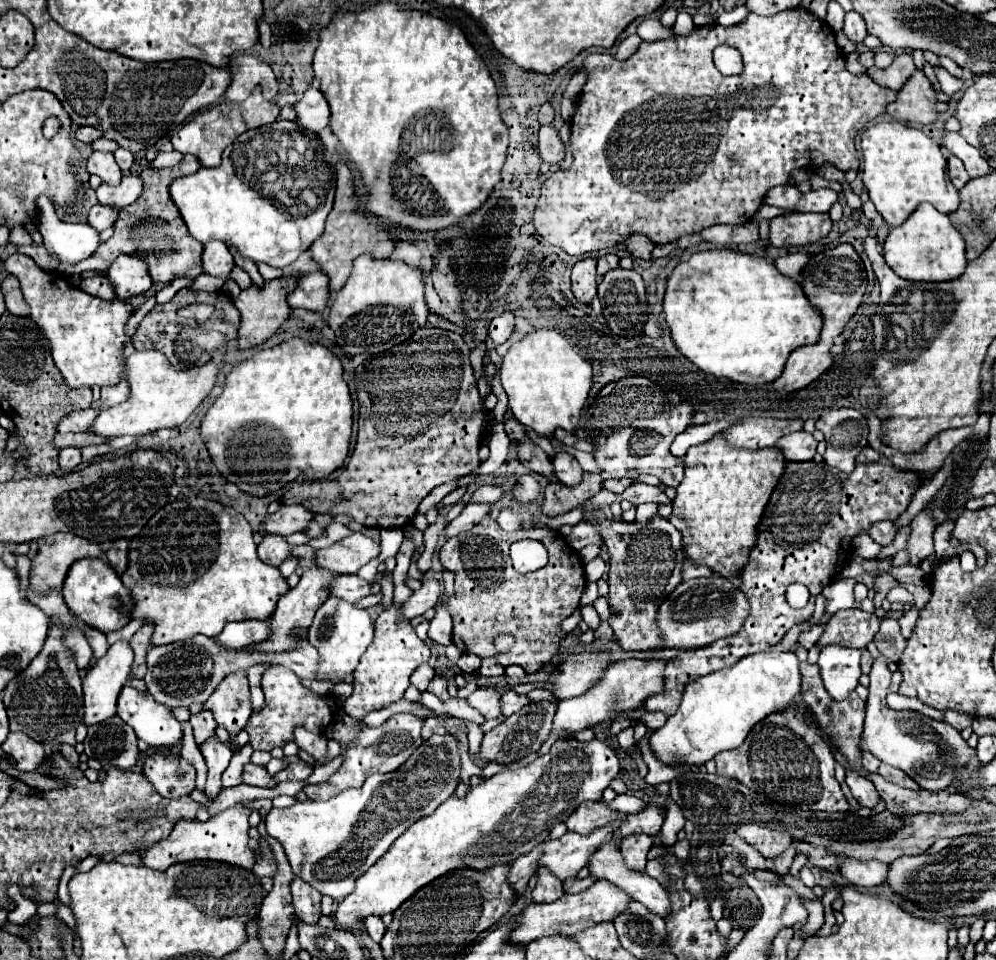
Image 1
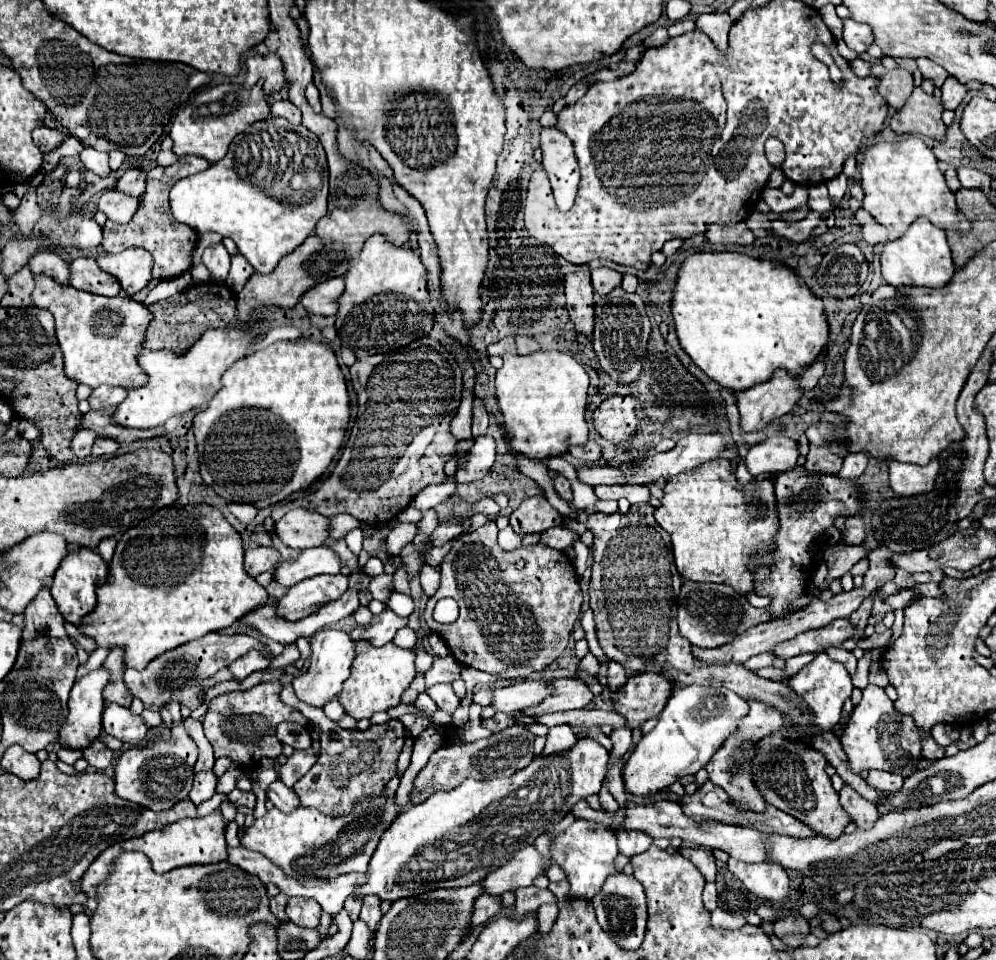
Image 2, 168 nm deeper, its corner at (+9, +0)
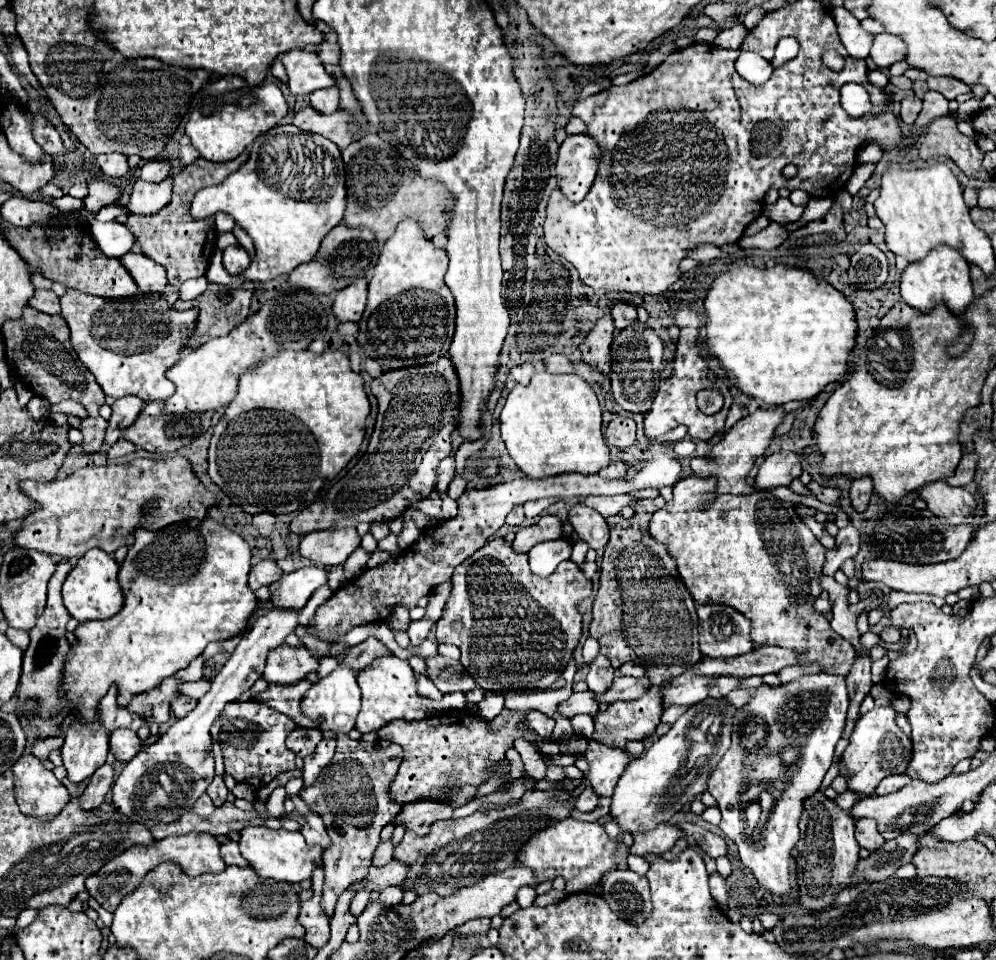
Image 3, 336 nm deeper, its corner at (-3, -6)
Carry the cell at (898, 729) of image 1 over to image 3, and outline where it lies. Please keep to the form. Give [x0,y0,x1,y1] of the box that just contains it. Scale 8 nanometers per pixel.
[840,705,912,795]

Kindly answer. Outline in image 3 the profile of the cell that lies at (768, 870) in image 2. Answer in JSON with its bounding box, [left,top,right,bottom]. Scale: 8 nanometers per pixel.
[708,675,848,897]

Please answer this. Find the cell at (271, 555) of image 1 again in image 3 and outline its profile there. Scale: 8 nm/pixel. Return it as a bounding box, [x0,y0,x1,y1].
[248,559,282,591]

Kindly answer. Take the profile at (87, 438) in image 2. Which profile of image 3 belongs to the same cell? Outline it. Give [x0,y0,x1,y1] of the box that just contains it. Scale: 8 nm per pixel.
[104,395,144,447]

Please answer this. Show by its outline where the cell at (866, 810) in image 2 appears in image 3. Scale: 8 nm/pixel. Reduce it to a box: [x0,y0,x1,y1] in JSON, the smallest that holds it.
[856,819,884,851]

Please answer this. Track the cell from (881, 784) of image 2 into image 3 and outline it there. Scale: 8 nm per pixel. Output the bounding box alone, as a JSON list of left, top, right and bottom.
[876,775,912,795]

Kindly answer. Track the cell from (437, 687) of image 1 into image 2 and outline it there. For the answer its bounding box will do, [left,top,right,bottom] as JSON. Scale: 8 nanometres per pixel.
[426,655,460,687]

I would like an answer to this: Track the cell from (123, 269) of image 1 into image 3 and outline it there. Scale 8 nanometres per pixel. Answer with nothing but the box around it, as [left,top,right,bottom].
[120,251,168,293]

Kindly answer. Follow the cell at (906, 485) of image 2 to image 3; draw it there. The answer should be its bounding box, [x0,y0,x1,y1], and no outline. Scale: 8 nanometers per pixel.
[918,481,974,525]

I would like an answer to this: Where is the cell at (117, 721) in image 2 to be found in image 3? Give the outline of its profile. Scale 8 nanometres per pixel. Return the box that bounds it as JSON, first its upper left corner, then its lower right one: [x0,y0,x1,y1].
[110,729,142,761]

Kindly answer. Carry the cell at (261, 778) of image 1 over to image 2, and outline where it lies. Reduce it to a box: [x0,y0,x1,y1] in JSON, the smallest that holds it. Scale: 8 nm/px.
[268,781,300,813]

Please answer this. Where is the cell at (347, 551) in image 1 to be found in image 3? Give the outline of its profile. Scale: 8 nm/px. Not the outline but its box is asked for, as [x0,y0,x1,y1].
[272,565,328,609]

